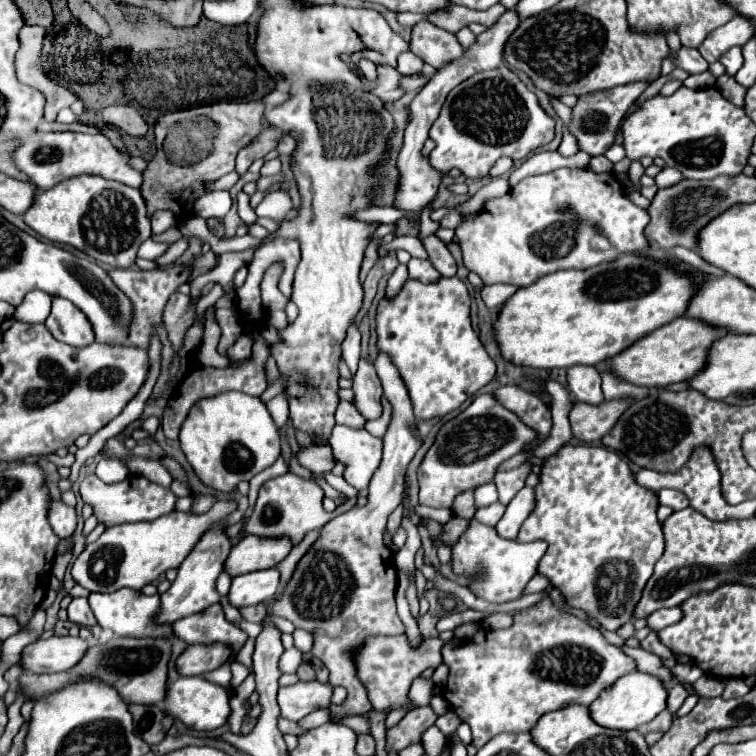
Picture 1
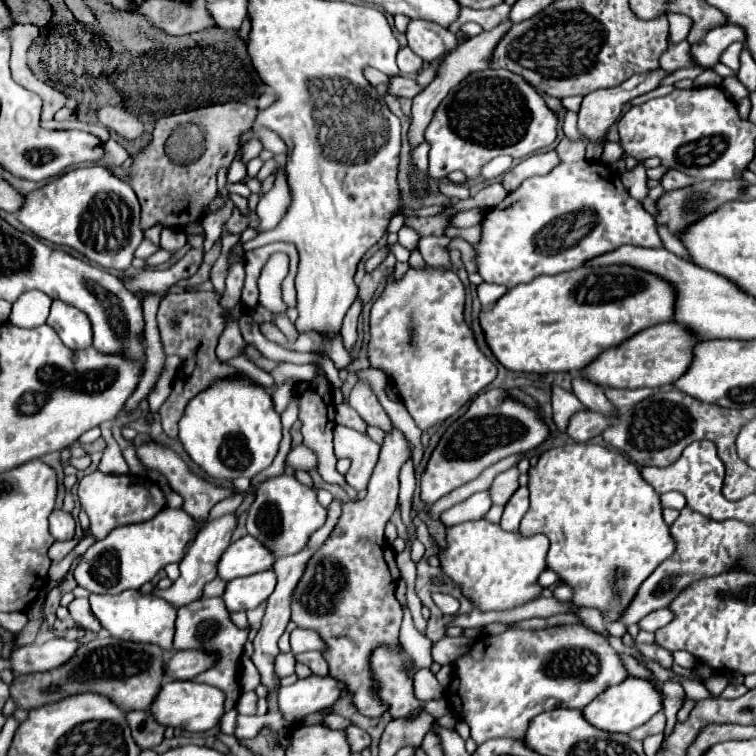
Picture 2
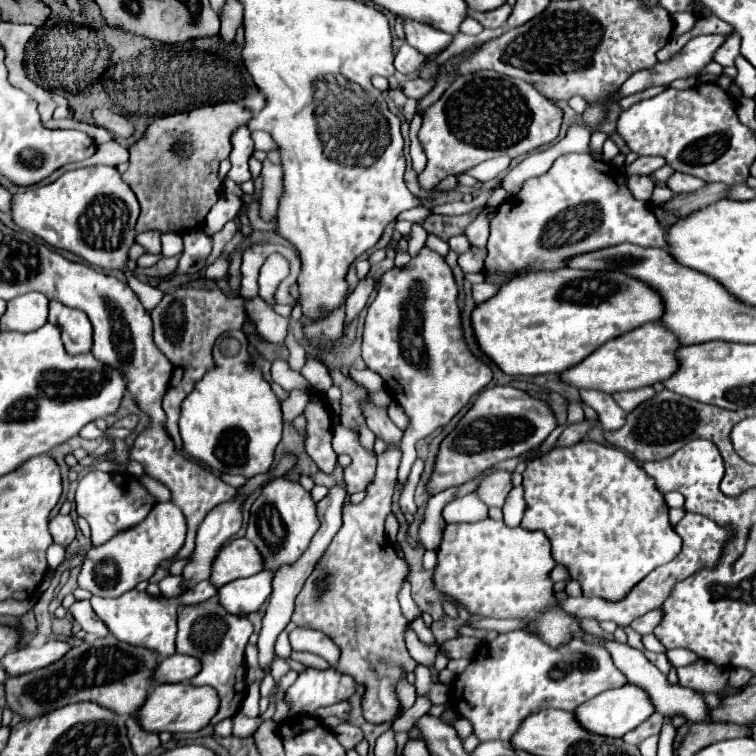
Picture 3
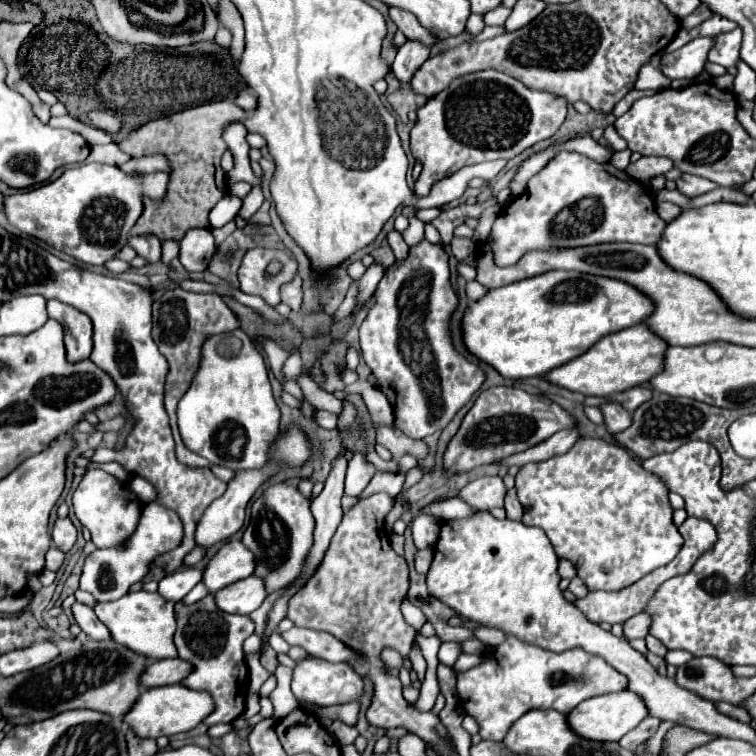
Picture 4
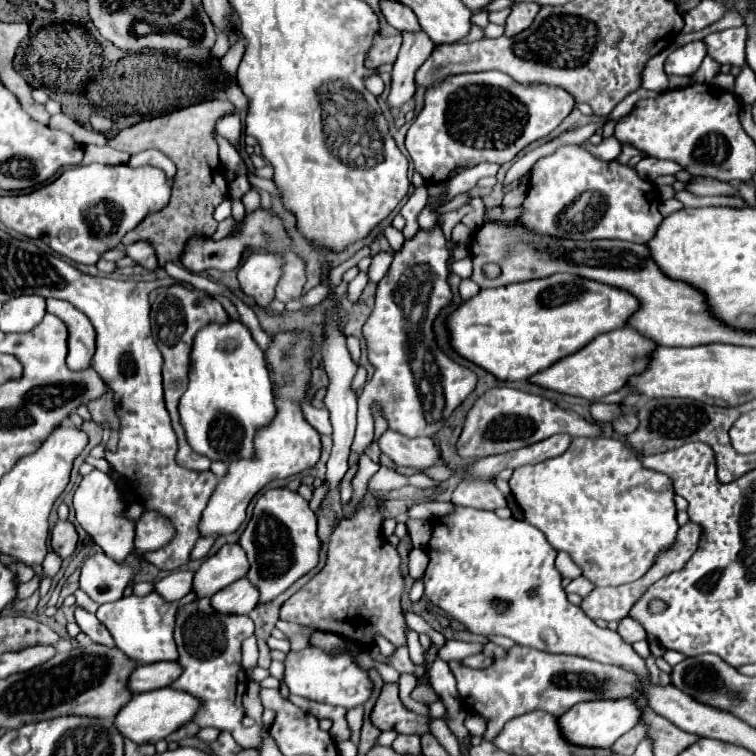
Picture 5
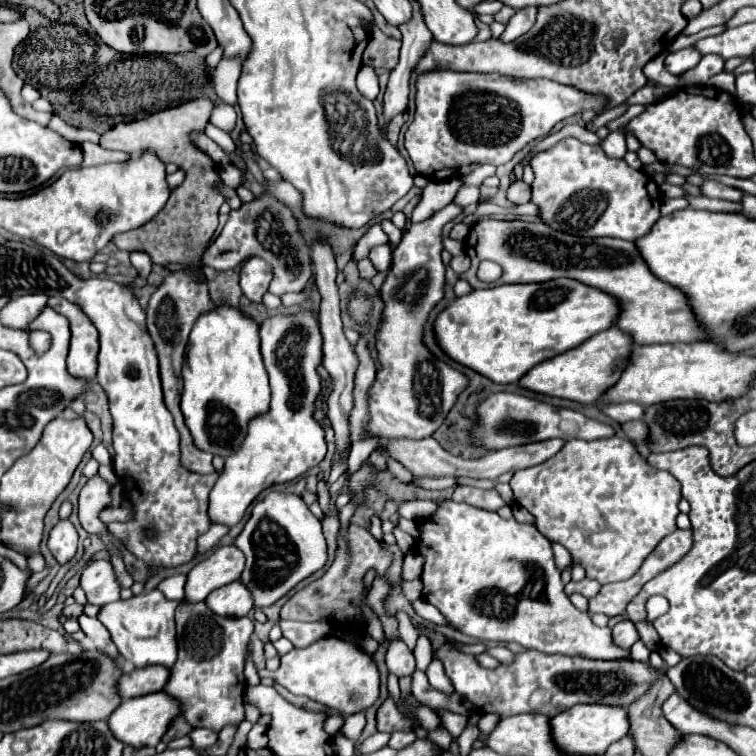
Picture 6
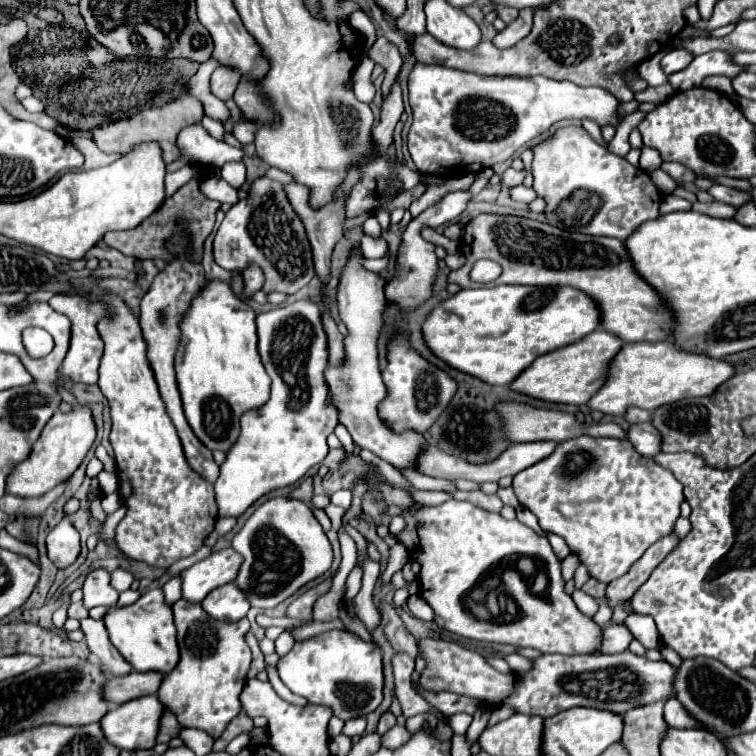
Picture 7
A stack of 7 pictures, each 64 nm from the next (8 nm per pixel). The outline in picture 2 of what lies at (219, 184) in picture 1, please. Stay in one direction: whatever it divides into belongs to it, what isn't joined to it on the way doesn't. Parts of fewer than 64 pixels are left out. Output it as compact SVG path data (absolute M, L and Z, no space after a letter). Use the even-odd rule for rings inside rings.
M236 152L236 160L230 164L230 170L228 170L228 182L241 182L244 178L246 178L246 175L246 165L242 162L242 160L240 160L240 152Z

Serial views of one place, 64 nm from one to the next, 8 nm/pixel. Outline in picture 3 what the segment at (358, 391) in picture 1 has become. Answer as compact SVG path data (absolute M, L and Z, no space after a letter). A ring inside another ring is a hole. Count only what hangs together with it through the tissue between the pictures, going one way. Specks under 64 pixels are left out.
M366 398L366 406L364 406L364 416L366 416L368 428L370 428L378 438L382 438L388 446L400 444L400 440L402 440L402 430L386 416L384 410L372 406L372 402L370 402L368 398Z

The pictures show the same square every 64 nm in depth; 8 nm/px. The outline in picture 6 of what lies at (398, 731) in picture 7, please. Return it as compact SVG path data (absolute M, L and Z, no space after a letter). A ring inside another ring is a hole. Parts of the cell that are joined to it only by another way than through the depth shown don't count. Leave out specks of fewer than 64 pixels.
M392 732L388 746L390 748L404 748L404 746L412 744L412 740L416 740L414 732Z

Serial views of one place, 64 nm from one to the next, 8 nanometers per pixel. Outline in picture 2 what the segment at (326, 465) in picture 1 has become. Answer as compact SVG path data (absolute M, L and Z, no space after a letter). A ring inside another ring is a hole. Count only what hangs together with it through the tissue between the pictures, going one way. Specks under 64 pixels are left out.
M303 444L290 450L286 458L286 465L290 465L294 470L312 470L317 469L318 461L316 454Z

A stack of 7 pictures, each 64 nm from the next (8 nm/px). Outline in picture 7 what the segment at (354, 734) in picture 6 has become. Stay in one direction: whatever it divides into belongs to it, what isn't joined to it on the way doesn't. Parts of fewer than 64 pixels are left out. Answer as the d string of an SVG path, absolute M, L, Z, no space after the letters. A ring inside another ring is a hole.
M361 716L345 722L342 733L348 737L362 735L366 728L366 719Z

